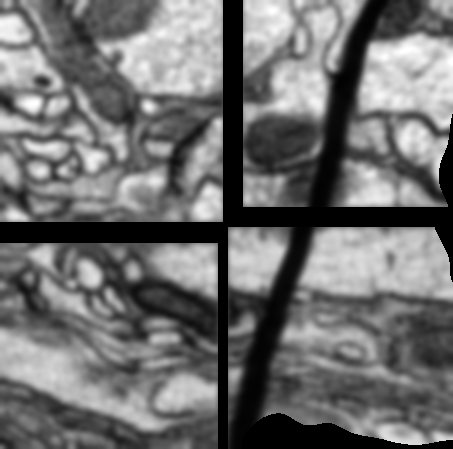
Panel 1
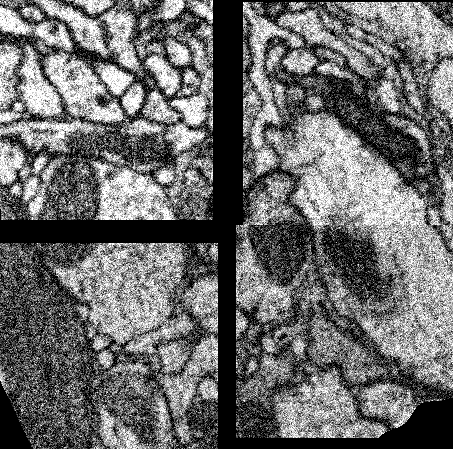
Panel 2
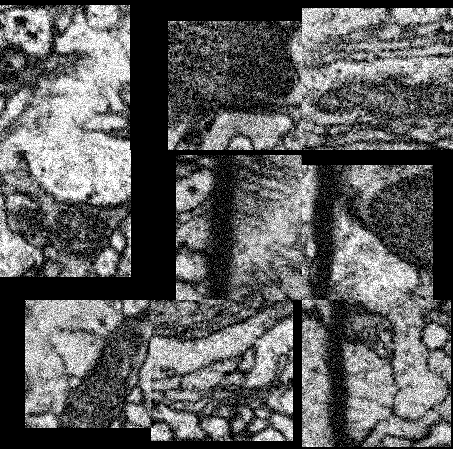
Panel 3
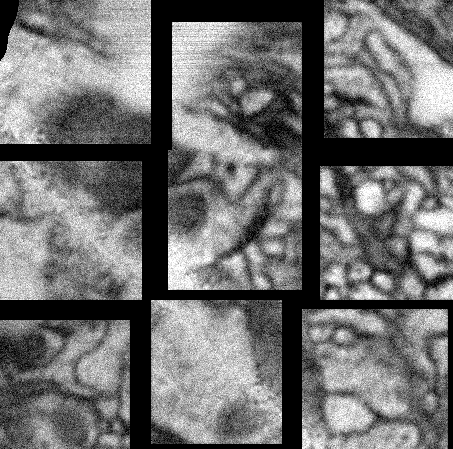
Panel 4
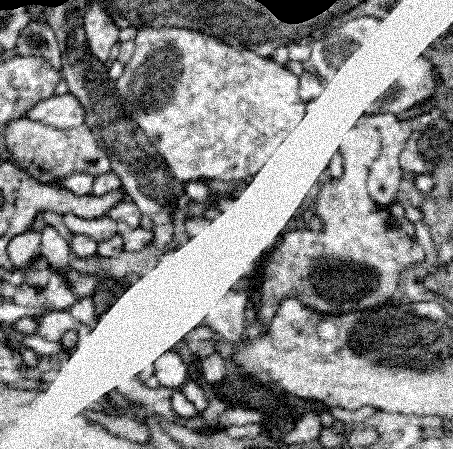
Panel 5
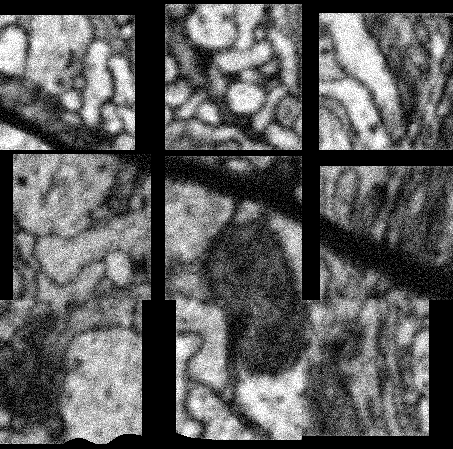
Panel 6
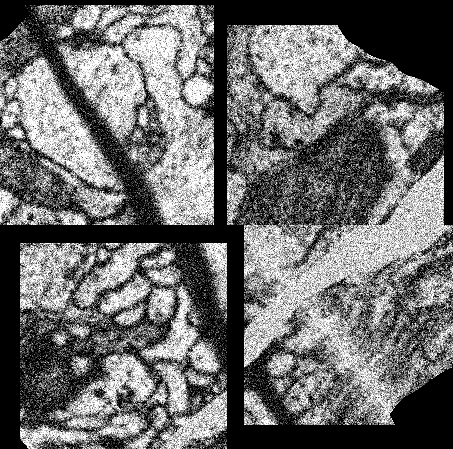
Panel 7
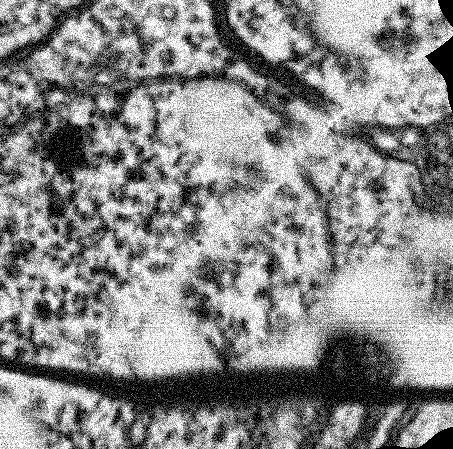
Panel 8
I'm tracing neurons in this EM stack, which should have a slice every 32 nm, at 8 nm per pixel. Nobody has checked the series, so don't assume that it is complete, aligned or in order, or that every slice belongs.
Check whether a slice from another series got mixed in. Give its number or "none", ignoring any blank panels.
8

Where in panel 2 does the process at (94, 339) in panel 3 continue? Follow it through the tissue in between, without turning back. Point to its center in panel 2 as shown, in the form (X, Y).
(39, 95)

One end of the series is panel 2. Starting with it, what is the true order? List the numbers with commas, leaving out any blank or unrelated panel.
2, 1, 5, 4, 6, 7, 3

